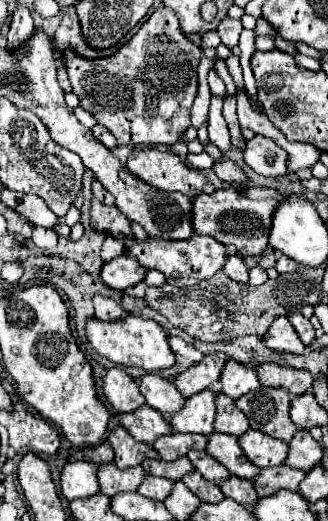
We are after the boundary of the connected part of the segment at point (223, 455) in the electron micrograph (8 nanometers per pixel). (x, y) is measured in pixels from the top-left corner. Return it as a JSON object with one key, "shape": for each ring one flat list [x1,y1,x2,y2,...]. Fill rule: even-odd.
{"shape":[[215,432,215,434,207,436,207,438,209,438,207,454,217,458,233,476,253,480,261,472,261,468,253,466,253,462,249,462,245,458,245,454,241,452,237,436,225,436,225,434]]}

